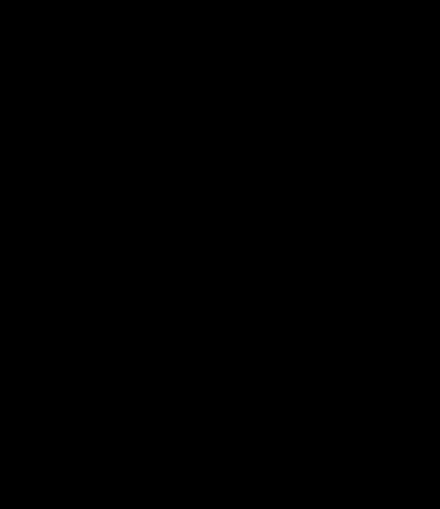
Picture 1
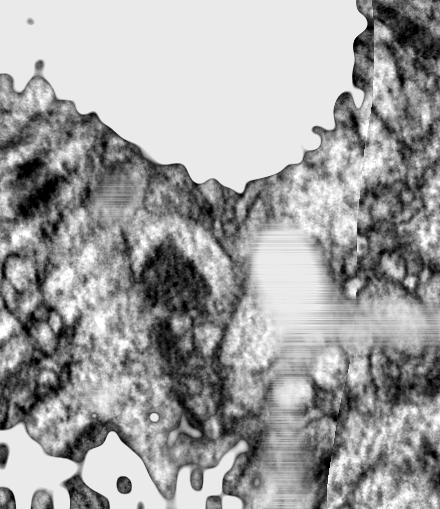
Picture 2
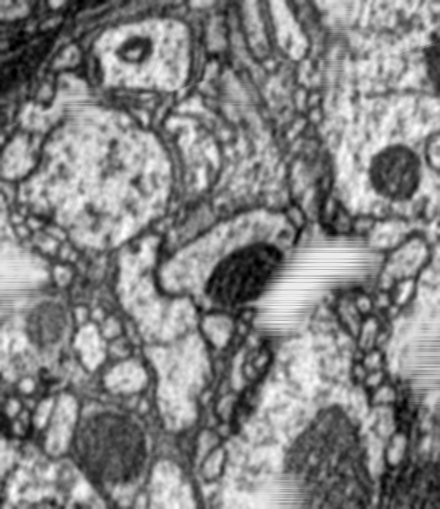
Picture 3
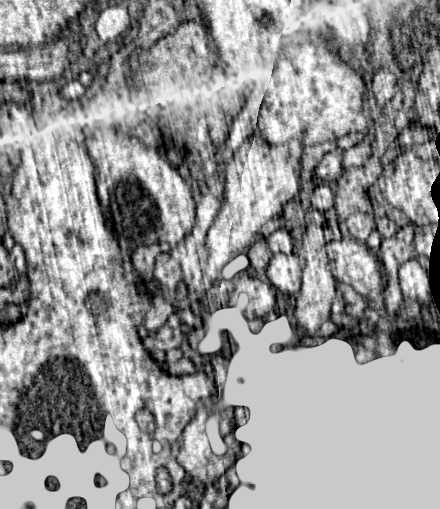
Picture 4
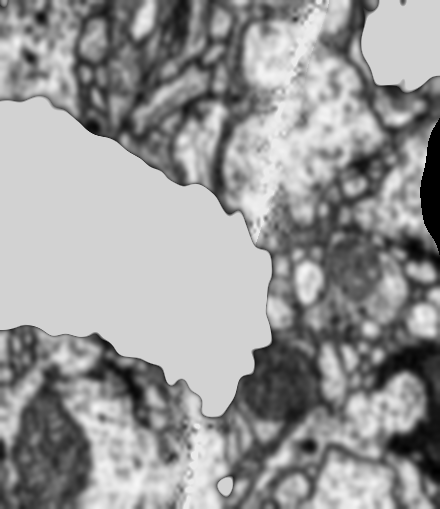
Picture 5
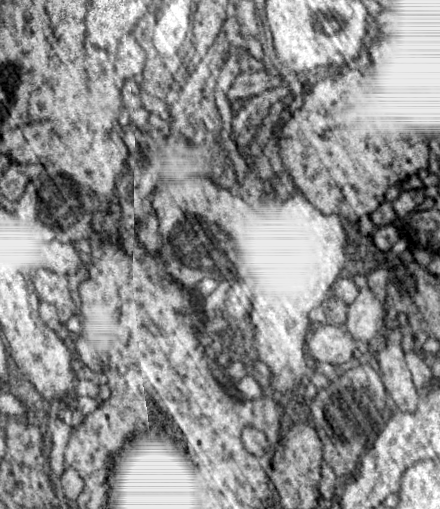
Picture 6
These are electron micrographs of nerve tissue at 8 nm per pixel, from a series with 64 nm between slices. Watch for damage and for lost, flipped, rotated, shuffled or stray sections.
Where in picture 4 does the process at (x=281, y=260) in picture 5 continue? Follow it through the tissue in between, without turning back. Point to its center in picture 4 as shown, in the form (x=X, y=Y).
(x=281, y=240)

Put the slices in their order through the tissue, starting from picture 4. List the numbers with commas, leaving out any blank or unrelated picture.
4, 2, 6, 3, 5

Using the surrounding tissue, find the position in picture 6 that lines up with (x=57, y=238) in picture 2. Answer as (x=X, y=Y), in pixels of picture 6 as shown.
(x=86, y=248)

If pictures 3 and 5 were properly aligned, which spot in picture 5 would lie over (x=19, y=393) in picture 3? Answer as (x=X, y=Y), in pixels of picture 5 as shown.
(x=374, y=333)

